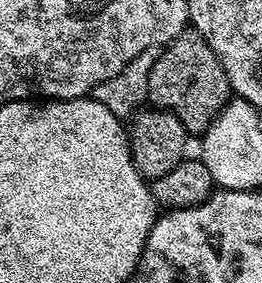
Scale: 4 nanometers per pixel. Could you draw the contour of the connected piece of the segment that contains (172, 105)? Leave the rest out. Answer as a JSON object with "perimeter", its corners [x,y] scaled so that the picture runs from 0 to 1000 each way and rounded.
{"perimeter":[[[737,99],[698,106],[607,187],[565,269],[557,332],[588,357],[576,364],[592,378],[664,399],[725,481],[782,466],[885,346],[878,286],[824,184],[802,166],[794,141],[779,141],[779,127],[763,127]]]}

